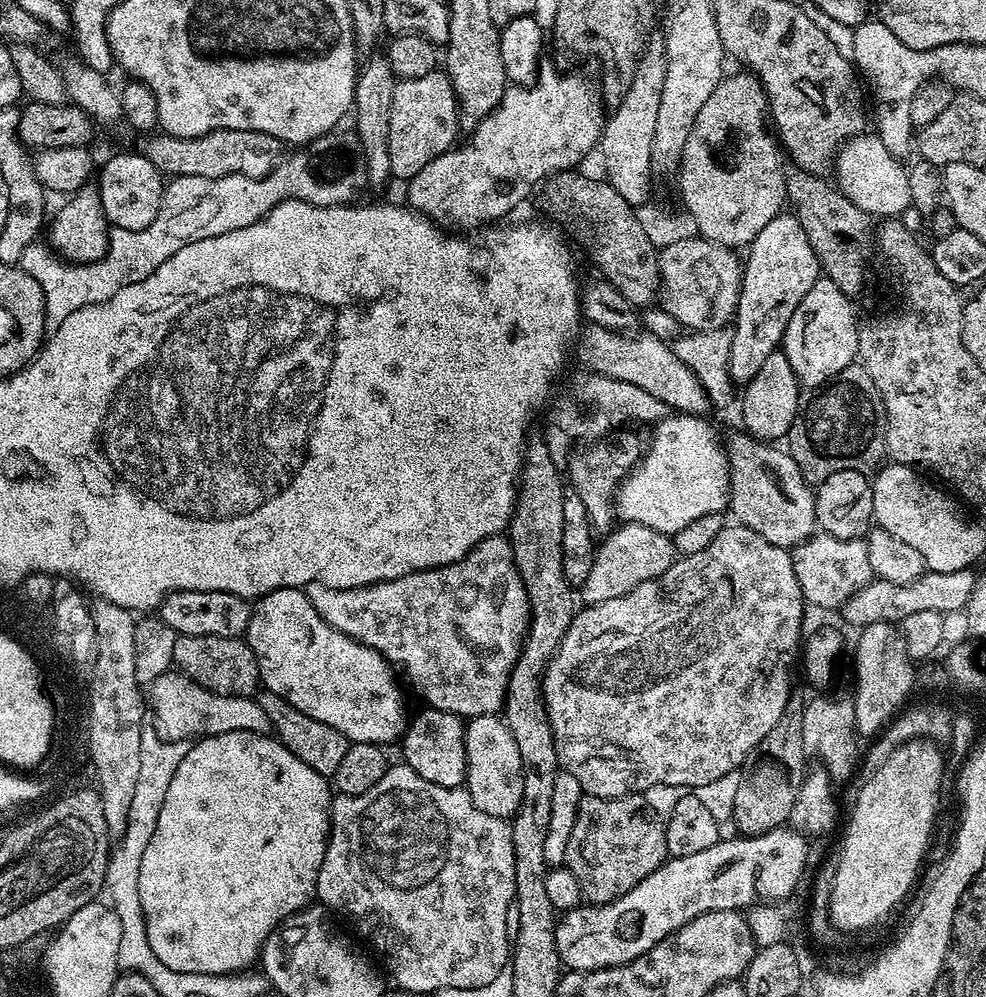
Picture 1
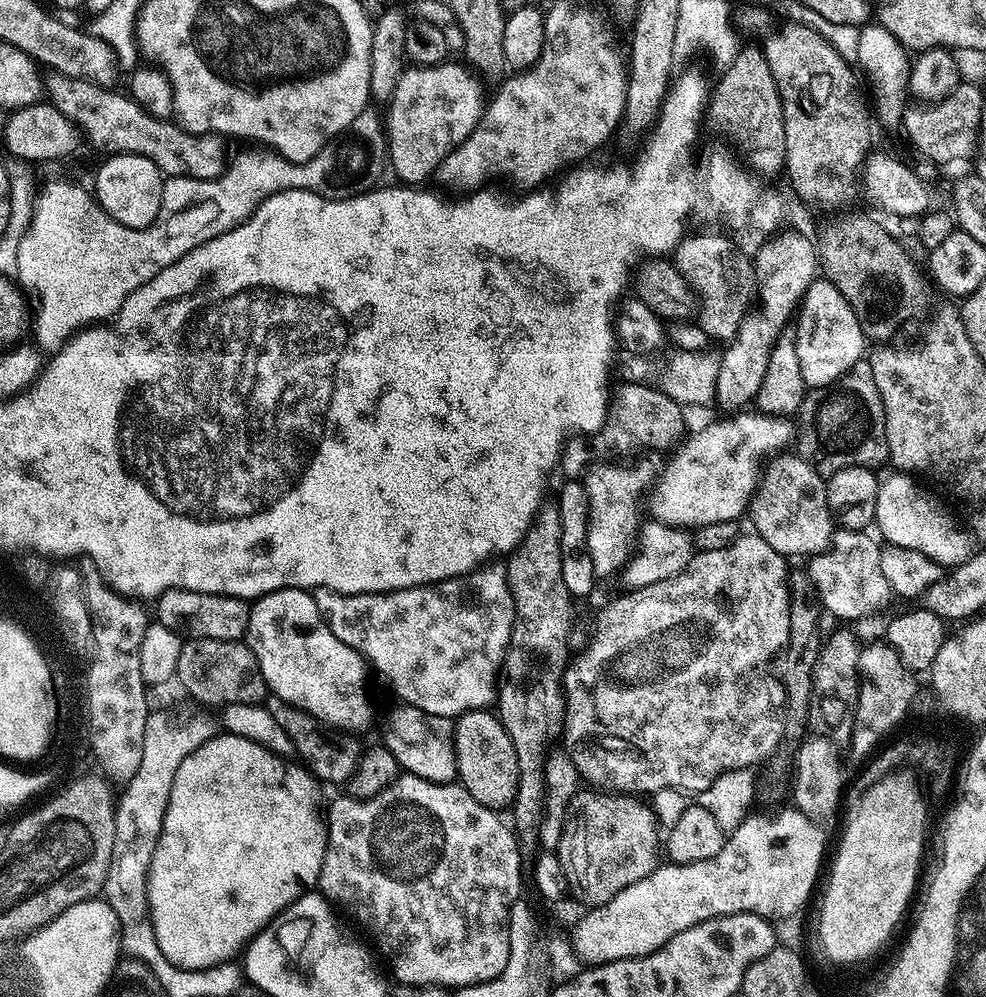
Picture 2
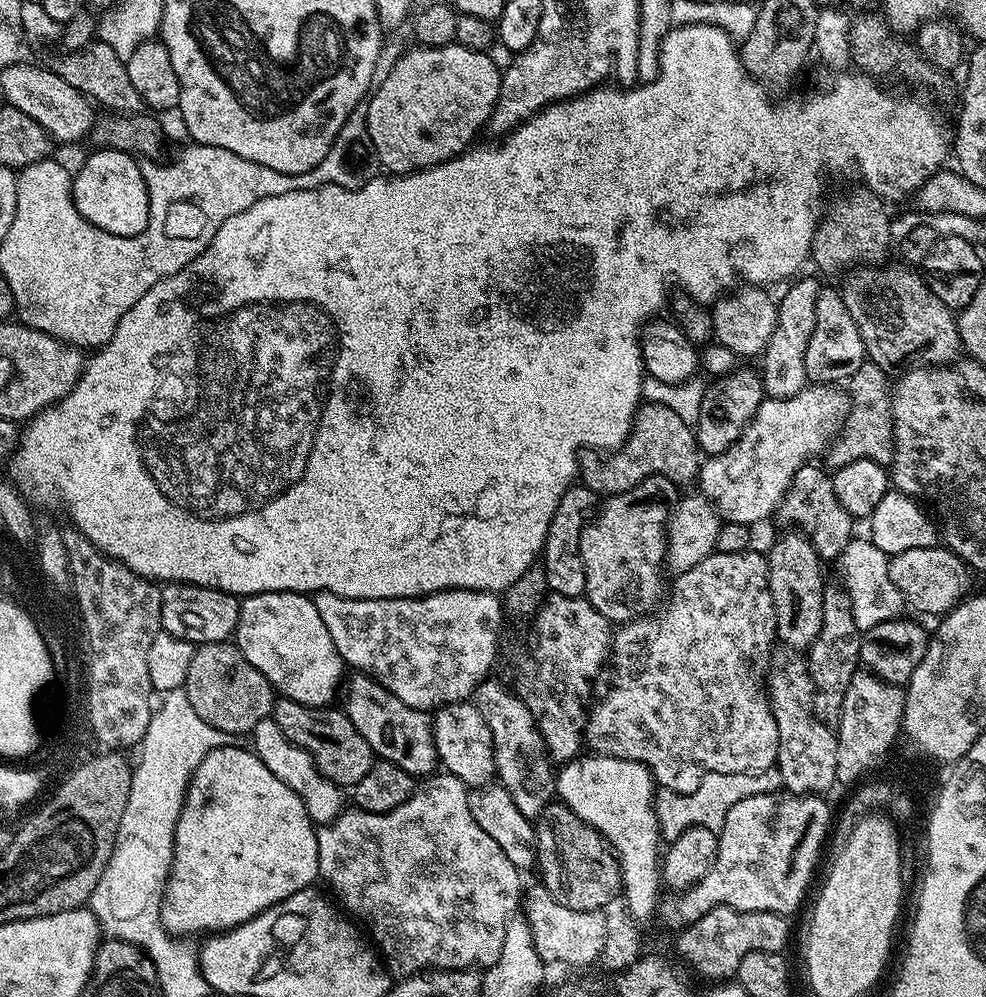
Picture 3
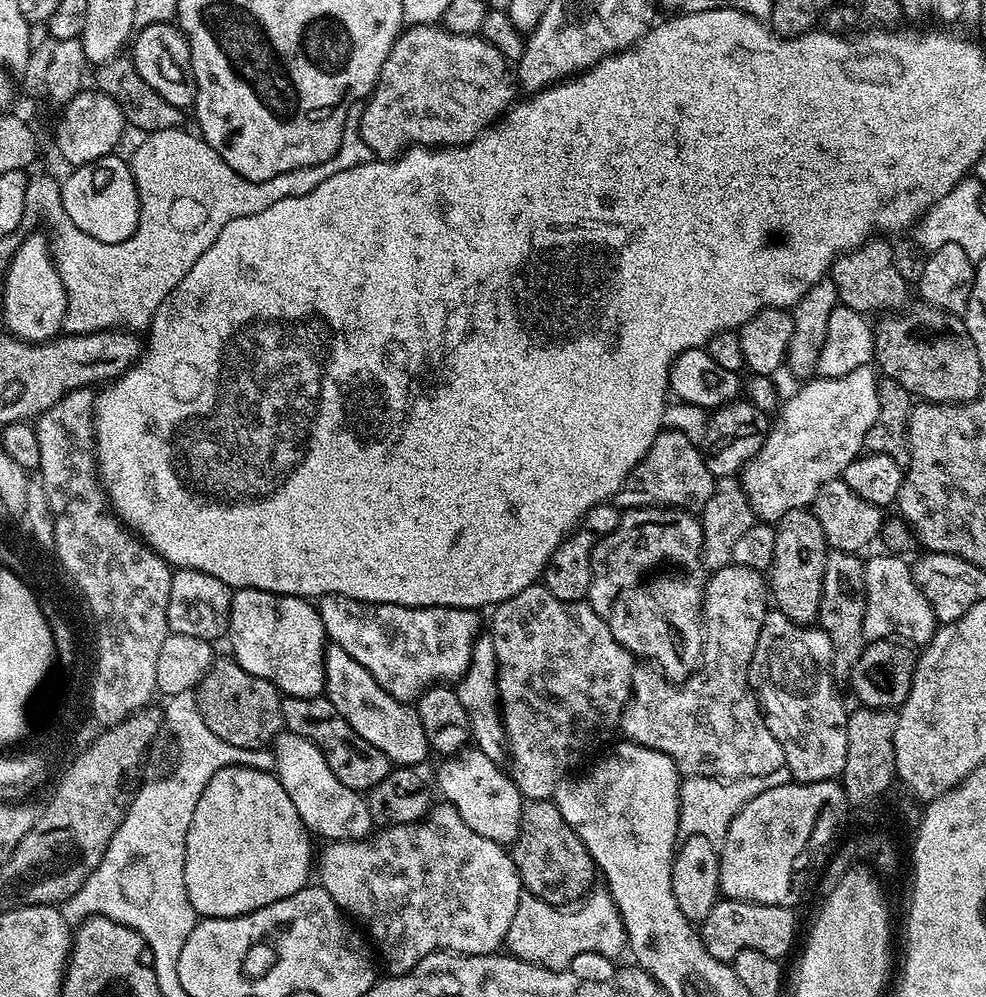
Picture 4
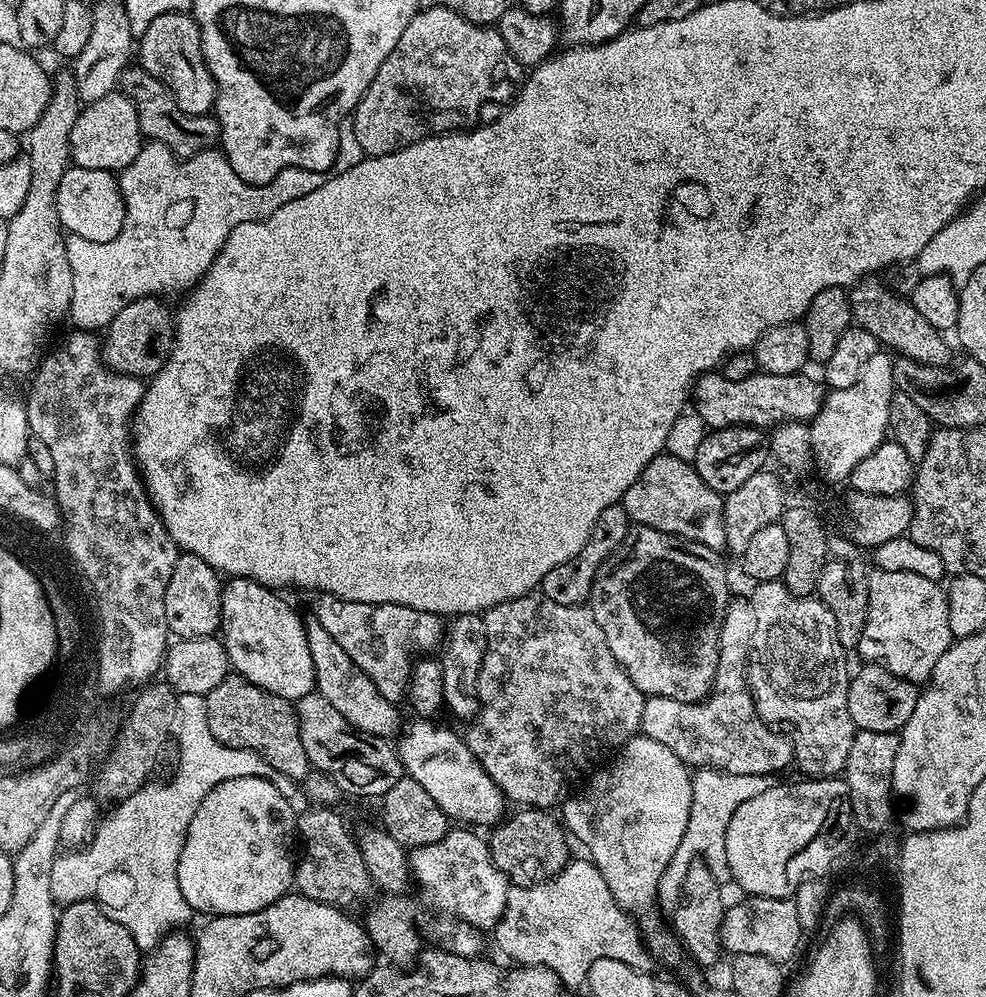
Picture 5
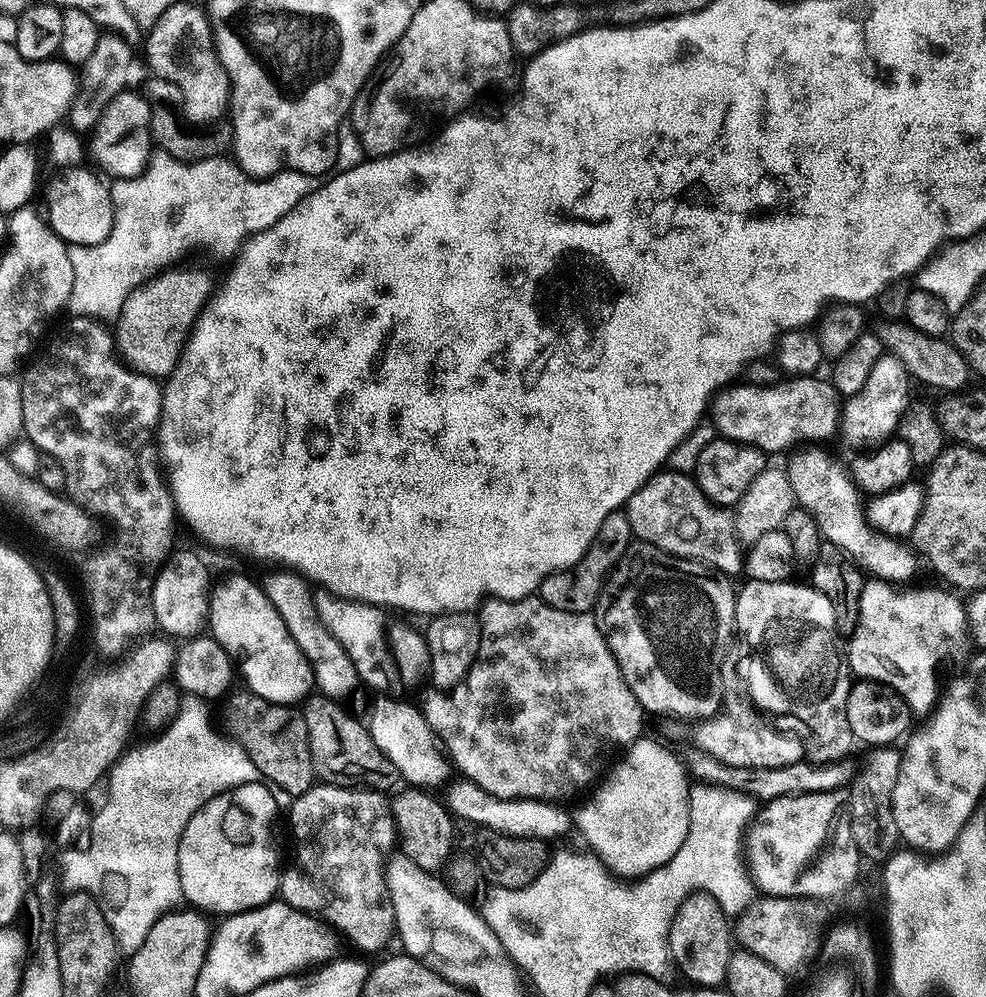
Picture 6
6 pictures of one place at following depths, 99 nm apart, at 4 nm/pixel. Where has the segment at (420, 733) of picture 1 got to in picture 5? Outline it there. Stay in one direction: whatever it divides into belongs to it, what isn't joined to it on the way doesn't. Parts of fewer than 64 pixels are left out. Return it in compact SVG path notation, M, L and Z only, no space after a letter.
M309 619L304 629L310 646L310 658L314 662L315 691L320 692L326 702L331 702L334 710L338 710L338 714L342 714L342 718L346 718L346 722L350 722L350 726L354 726L357 732L385 738L392 738L392 735L395 737L401 731L400 712L396 709L399 707L393 701L382 698L378 686L374 686L374 682L366 678L354 658L350 658L350 654L346 654L346 650L342 650L342 646L334 642L328 631L322 630L316 619Z

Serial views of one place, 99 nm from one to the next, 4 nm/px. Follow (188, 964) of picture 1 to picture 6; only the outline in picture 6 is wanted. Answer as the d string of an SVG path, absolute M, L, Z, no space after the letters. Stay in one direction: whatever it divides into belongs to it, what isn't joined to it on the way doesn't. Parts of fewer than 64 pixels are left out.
M267 783L243 784L210 798L210 802L203 804L194 818L186 822L178 846L178 874L184 900L192 903L189 905L193 909L205 914L249 912L251 908L269 903L279 893L282 865L272 845L272 823L276 820L276 800L272 795L273 789Z

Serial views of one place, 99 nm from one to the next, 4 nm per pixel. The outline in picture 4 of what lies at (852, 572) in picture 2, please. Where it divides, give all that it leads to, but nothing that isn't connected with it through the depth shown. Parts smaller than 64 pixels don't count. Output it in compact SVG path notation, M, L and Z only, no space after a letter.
M883 554L884 556L872 556L867 557L864 560L864 581L866 582L866 614L864 615L864 638L865 641L871 642L873 640L890 640L895 638L900 642L907 642L912 646L923 646L932 641L932 635L935 634L938 621L934 610L930 606L930 602L926 602L926 594L922 594L922 590L914 582L912 577L912 569L910 567L909 561L904 561L905 557L900 554Z

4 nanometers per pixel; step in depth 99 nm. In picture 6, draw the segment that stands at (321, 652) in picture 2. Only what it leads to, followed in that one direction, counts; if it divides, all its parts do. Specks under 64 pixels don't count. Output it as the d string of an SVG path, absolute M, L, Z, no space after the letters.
M228 576L217 584L215 581L211 585L208 597L206 628L212 639L217 640L222 650L226 650L242 680L244 676L245 682L248 683L247 691L251 695L260 696L266 702L296 706L313 691L314 681L310 662L302 654L302 650L298 650L298 642L290 638L278 610L270 602L270 598L266 598L263 587L257 581L255 584L248 576Z

